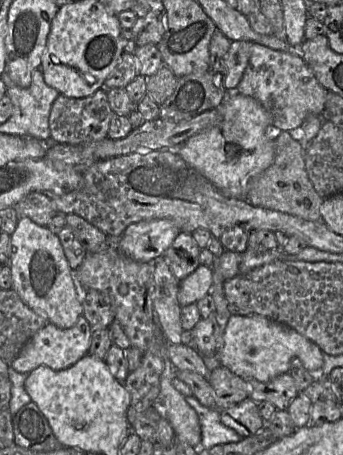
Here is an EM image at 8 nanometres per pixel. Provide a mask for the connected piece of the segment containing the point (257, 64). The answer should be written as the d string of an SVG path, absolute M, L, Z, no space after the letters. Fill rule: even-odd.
M251 42L250 58L249 58L247 67L244 71L243 77L239 85L235 89L235 92L242 94L244 96L249 96L256 99L269 112L269 114L271 115L273 119L273 128L278 131L295 130L301 127L301 125L307 119L307 117L311 115L321 116L321 114L324 113L326 102L327 102L327 90L323 88L322 85L318 82L313 72L304 61L302 55L300 54L300 48L298 52L291 53L291 52L275 50L256 42Z

